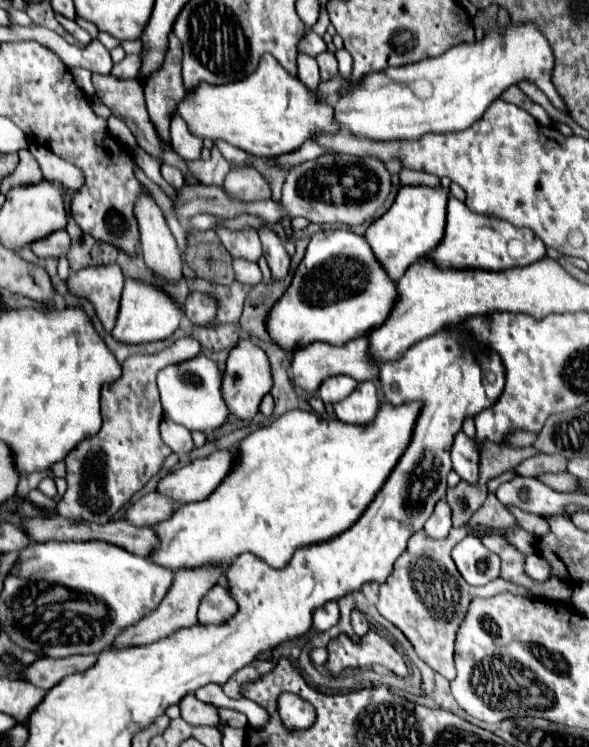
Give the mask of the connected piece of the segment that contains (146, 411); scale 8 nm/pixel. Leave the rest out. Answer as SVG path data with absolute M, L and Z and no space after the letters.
M176 340L162 352L152 356L130 356L122 364L122 376L114 384L102 388L102 428L96 436L82 440L66 458L68 490L58 502L58 514L70 520L106 524L114 514L164 468L166 456L172 452L160 438L160 422L164 418L156 374L168 364L192 360L202 350L198 340Z

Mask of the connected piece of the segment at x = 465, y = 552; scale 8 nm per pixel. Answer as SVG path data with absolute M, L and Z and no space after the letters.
M466 536L452 550L452 560L470 586L484 586L500 576L500 558L480 544L480 538Z

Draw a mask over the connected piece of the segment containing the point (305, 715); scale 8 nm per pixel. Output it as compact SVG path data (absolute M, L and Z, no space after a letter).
M282 693L278 698L278 711L289 730L308 730L316 720L316 710L298 694Z

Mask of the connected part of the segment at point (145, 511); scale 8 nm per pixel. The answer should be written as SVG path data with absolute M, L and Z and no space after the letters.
M150 492L128 508L126 520L130 520L132 524L156 526L168 520L174 510L176 510L176 502L172 498L162 496L160 492Z

